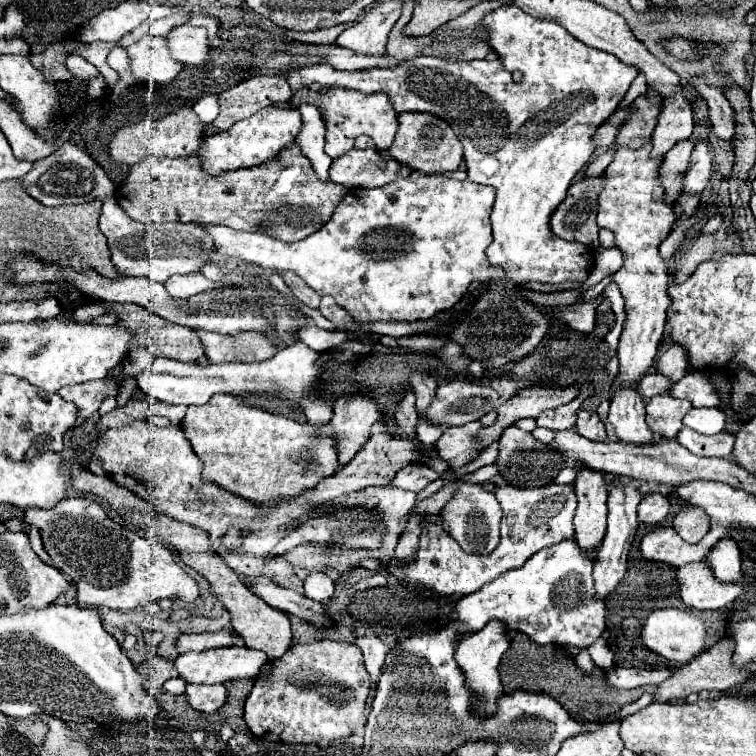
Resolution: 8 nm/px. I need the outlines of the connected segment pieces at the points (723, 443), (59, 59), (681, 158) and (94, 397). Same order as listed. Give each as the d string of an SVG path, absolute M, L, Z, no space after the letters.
M683 428L675 440L697 456L721 456L721 458L729 456L735 444L735 436L729 432L719 432L715 436L703 436L691 428Z
M59 42L57 44L49 44L45 48L45 52L41 52L39 56L31 56L31 64L43 72L43 76L49 82L67 82L73 76L69 74L69 70L63 66L67 54L61 52Z
M691 140L679 142L679 144L675 144L671 148L671 152L665 154L665 158L663 158L661 166L659 166L659 184L663 186L665 200L669 204L677 202L677 198L681 196L681 188L683 188L681 178L683 178L683 172L687 170L691 150L693 150Z
M119 378L113 380L95 380L95 382L85 382L85 384L73 384L73 386L63 386L57 394L69 402L75 402L79 408L79 416L89 418L95 410L99 410L101 402L107 396L115 396L119 388Z

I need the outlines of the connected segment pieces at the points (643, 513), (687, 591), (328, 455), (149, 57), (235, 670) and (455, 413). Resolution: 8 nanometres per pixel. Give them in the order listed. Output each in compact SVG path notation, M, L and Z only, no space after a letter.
M649 492L643 494L643 500L639 504L639 520L645 524L661 524L671 510L671 502L661 492Z
M705 562L681 566L677 570L677 582L683 604L697 610L721 610L741 594L739 586L715 580Z
M215 394L203 406L189 406L181 430L203 462L203 478L255 504L271 506L279 498L297 496L339 468L327 426L313 428L285 416L269 414L247 406L233 394Z
M145 36L143 40L125 48L129 54L129 68L138 82L165 84L179 72L181 64L171 58L167 40L163 36Z
M231 646L231 648L213 648L205 652L185 652L185 654L179 654L173 660L173 664L187 684L223 684L227 680L256 678L263 664L268 661L269 658L263 651L245 646Z
M459 380L441 382L431 408L427 408L427 422L433 426L463 426L493 410L497 398L497 392L489 386Z

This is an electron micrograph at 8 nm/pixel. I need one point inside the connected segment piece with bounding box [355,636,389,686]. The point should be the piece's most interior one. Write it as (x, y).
(373, 649)

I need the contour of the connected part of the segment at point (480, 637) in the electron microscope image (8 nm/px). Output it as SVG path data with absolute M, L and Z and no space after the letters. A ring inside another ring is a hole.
M491 620L491 624L487 624L483 630L465 636L455 650L455 662L461 668L467 686L471 688L471 692L475 692L475 696L479 696L479 700L483 700L483 704L479 704L479 716L491 716L491 712L495 712L495 704L499 702L499 696L505 694L497 668L507 648L509 648L509 638L505 624L499 620Z

